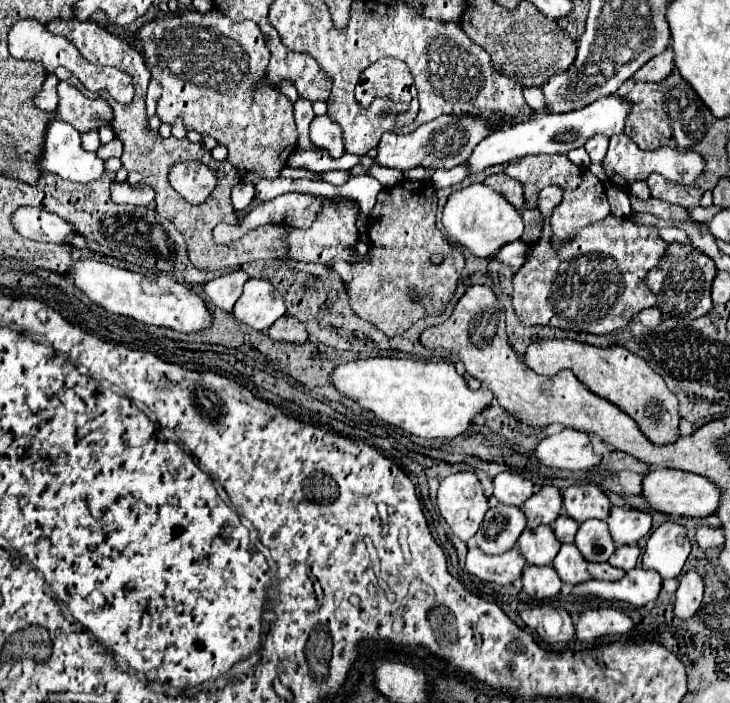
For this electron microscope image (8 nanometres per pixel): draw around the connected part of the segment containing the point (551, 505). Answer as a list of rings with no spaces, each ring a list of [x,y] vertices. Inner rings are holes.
[[[542,486],[524,506],[526,526],[536,528],[540,524],[552,524],[562,514],[562,494],[556,486]]]

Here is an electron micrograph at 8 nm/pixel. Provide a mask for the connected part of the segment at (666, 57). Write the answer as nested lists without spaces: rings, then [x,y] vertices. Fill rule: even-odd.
[[[666,48],[664,54],[648,60],[634,76],[634,82],[660,82],[664,80],[674,68],[674,52],[672,48]]]

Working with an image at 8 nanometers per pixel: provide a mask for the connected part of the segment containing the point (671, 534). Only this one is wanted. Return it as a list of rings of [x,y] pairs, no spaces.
[[[674,522],[658,526],[646,542],[642,564],[648,570],[656,570],[662,578],[676,578],[690,554],[690,542],[686,528]]]

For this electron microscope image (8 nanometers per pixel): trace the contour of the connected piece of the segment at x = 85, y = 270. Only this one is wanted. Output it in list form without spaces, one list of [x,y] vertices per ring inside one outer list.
[[[82,258],[72,264],[72,270],[66,274],[76,288],[80,288],[94,304],[102,306],[112,314],[130,316],[138,322],[152,324],[152,326],[166,326],[178,332],[198,332],[210,326],[210,312],[206,310],[204,300],[182,286],[180,282],[172,280],[170,276],[146,278],[144,274],[110,266],[106,262],[94,258]]]

